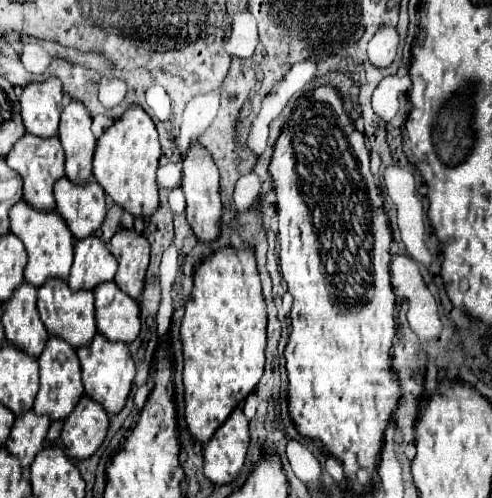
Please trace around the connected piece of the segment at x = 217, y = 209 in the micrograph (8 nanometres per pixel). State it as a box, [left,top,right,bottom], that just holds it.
[181,145,223,243]

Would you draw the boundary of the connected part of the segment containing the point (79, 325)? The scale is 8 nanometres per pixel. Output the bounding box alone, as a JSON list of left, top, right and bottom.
[37,279,97,349]

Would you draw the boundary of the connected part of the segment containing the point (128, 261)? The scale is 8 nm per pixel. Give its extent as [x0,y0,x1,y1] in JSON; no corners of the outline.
[109,229,149,299]

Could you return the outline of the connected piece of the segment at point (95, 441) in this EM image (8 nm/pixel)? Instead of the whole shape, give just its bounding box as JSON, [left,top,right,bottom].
[61,397,109,461]

